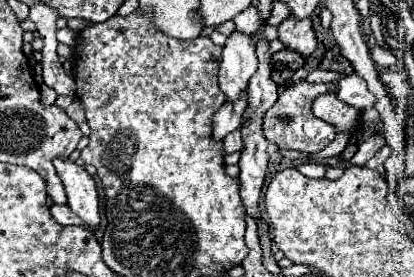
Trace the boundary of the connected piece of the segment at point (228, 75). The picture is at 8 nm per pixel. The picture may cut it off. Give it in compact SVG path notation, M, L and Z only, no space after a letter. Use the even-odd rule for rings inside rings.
M233 31L223 45L223 59L219 65L219 85L227 101L239 99L241 91L247 89L249 79L257 71L255 45L251 35Z

